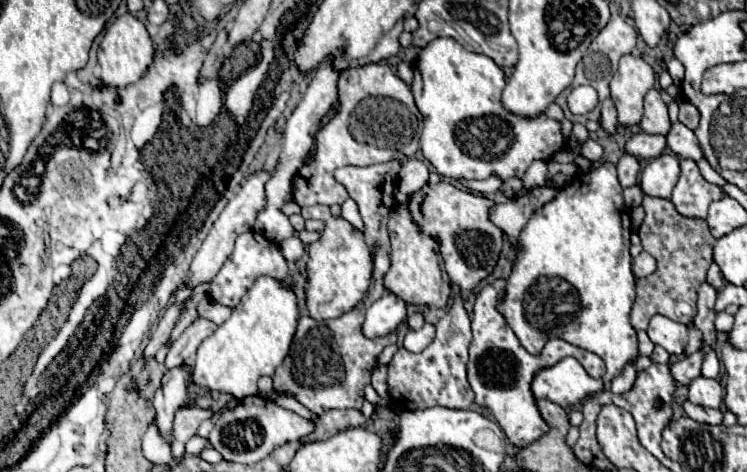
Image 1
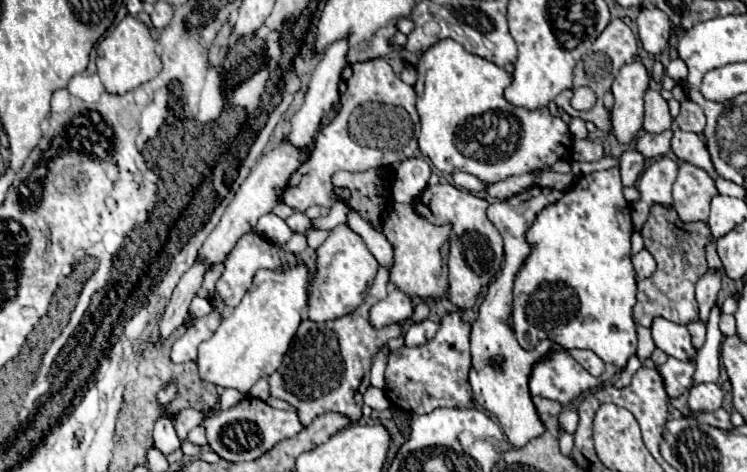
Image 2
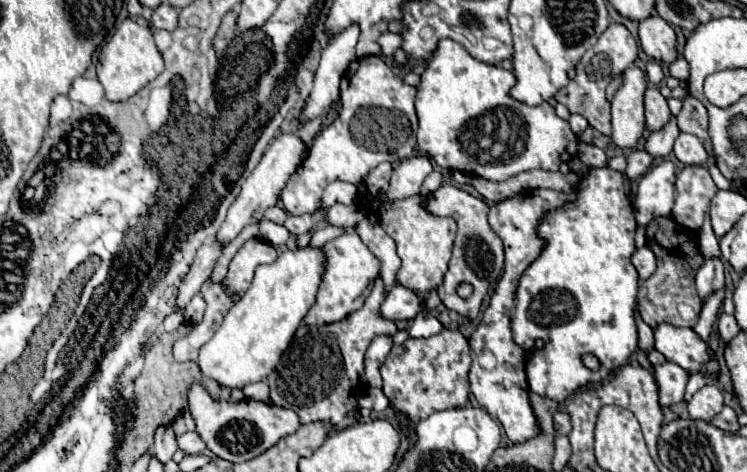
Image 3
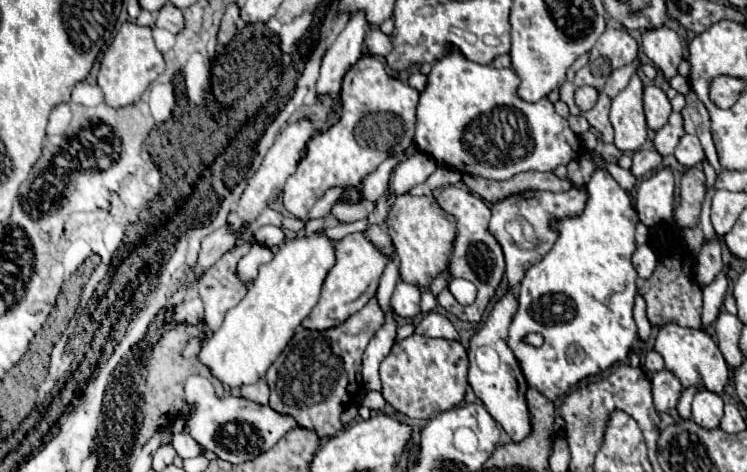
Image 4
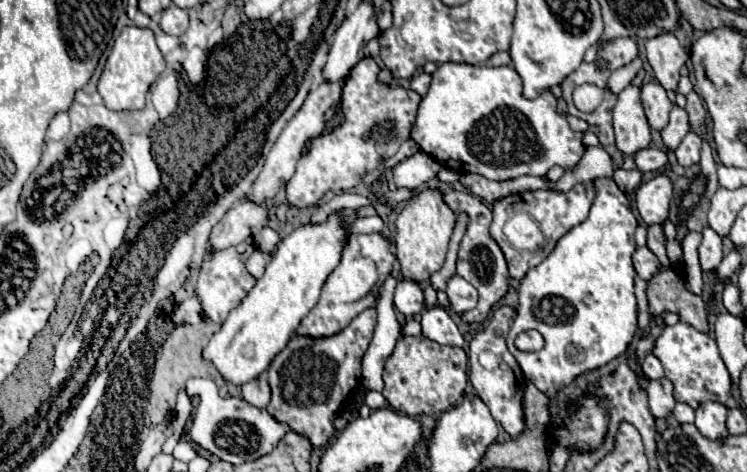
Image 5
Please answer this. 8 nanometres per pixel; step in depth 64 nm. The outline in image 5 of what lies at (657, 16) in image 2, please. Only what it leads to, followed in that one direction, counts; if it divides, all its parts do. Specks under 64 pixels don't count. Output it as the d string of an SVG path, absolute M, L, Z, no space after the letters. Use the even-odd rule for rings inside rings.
M662 32L654 38L646 38L646 54L658 82L665 90L676 90L676 84L680 80L678 68L684 66L688 58L678 38L672 32Z

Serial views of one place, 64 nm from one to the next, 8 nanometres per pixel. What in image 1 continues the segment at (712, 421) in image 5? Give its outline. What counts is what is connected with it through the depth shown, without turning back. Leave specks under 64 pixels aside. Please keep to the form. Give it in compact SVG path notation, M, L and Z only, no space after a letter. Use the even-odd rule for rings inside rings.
M706 376L694 378L688 386L688 400L692 400L694 404L706 406L706 408L720 408L722 396L724 392L722 392L720 382L706 378Z

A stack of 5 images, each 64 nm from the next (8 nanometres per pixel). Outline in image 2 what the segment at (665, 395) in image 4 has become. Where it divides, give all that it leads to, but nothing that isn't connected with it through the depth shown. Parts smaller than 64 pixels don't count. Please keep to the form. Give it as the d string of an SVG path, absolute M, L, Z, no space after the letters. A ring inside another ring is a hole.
M668 358L668 362L660 366L660 372L664 376L664 384L666 384L666 392L670 398L680 396L684 390L688 390L692 386L694 370L696 370L694 360Z

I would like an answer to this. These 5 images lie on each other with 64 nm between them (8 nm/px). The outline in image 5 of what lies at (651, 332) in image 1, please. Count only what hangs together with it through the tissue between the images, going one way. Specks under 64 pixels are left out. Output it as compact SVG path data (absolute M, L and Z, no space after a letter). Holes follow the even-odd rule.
M678 322L674 326L666 326L662 334L654 342L654 356L662 362L664 374L674 384L676 402L686 402L692 408L700 404L700 400L720 400L726 402L730 396L730 374L724 366L724 360L718 354L716 340L710 334L704 334L690 324Z

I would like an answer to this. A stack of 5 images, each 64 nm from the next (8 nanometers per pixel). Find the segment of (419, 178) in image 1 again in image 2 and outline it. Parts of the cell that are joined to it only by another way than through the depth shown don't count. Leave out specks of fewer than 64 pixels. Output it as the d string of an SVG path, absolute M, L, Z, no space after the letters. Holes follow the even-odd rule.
M408 158L396 166L392 176L390 194L396 202L412 202L426 188L430 166L422 158Z

